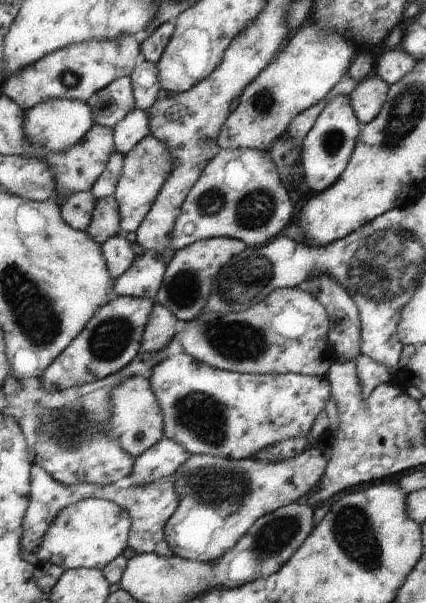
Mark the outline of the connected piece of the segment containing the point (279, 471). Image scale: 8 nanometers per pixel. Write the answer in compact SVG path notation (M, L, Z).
M328 430L320 438L311 438L309 446L298 457L276 463L260 461L255 457L238 461L207 455L191 455L172 476L175 490L180 494L180 506L167 521L164 533L173 554L200 563L212 563L220 559L236 546L260 518L288 504L296 503L320 482L329 462L333 438L334 432Z

